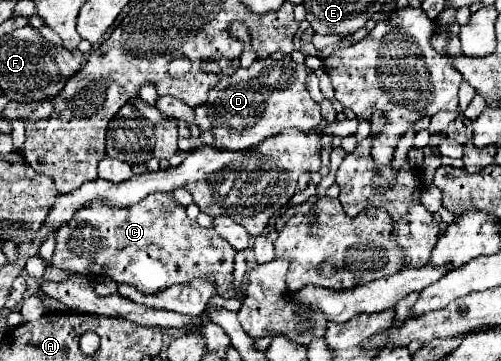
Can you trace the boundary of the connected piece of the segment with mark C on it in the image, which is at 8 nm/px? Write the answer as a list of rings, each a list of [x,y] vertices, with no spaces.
[[[149,193],[143,201],[131,207],[109,207],[103,201],[92,201],[82,207],[73,218],[59,227],[59,251],[53,253],[51,265],[57,269],[65,269],[71,273],[81,275],[107,275],[117,283],[127,283],[137,287],[141,293],[159,293],[169,285],[189,283],[195,277],[209,277],[219,285],[227,285],[227,289],[217,289],[223,297],[235,297],[233,291],[233,259],[235,249],[223,239],[213,233],[213,229],[205,229],[191,221],[185,213],[185,207],[173,201],[171,193]]]

